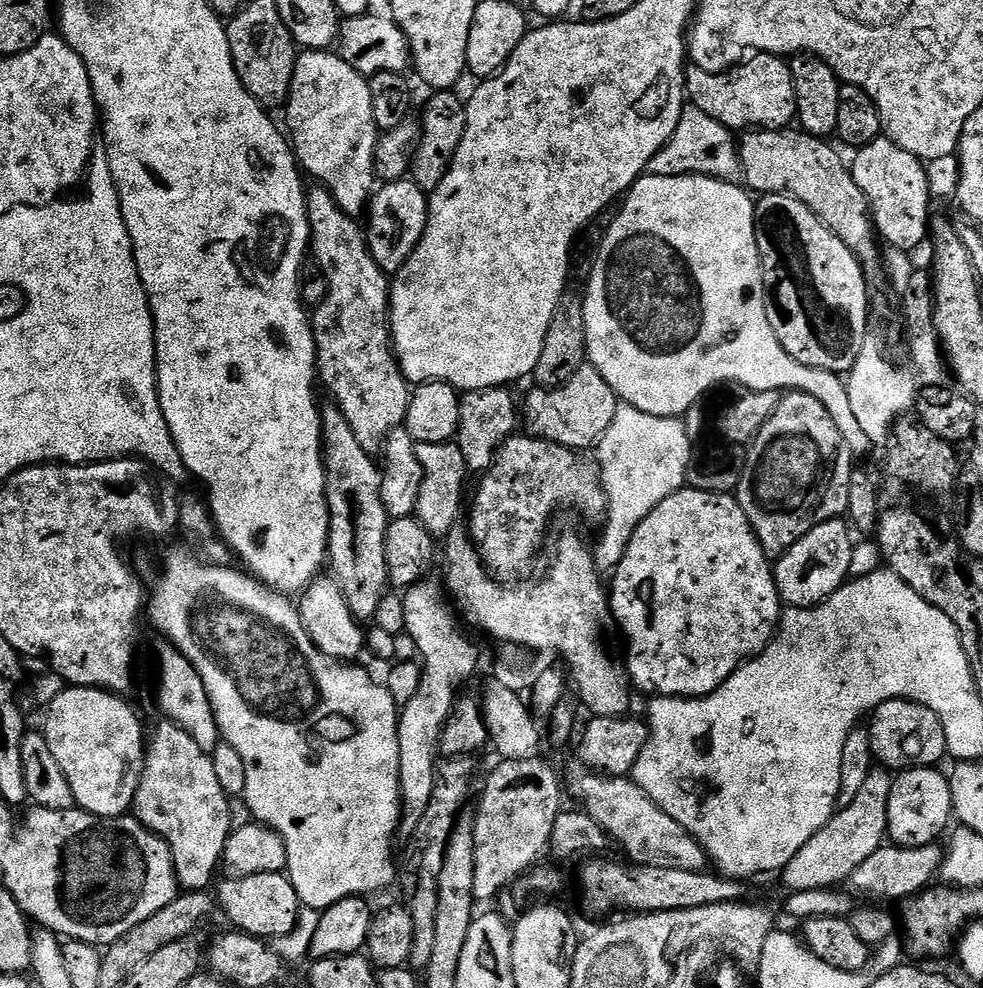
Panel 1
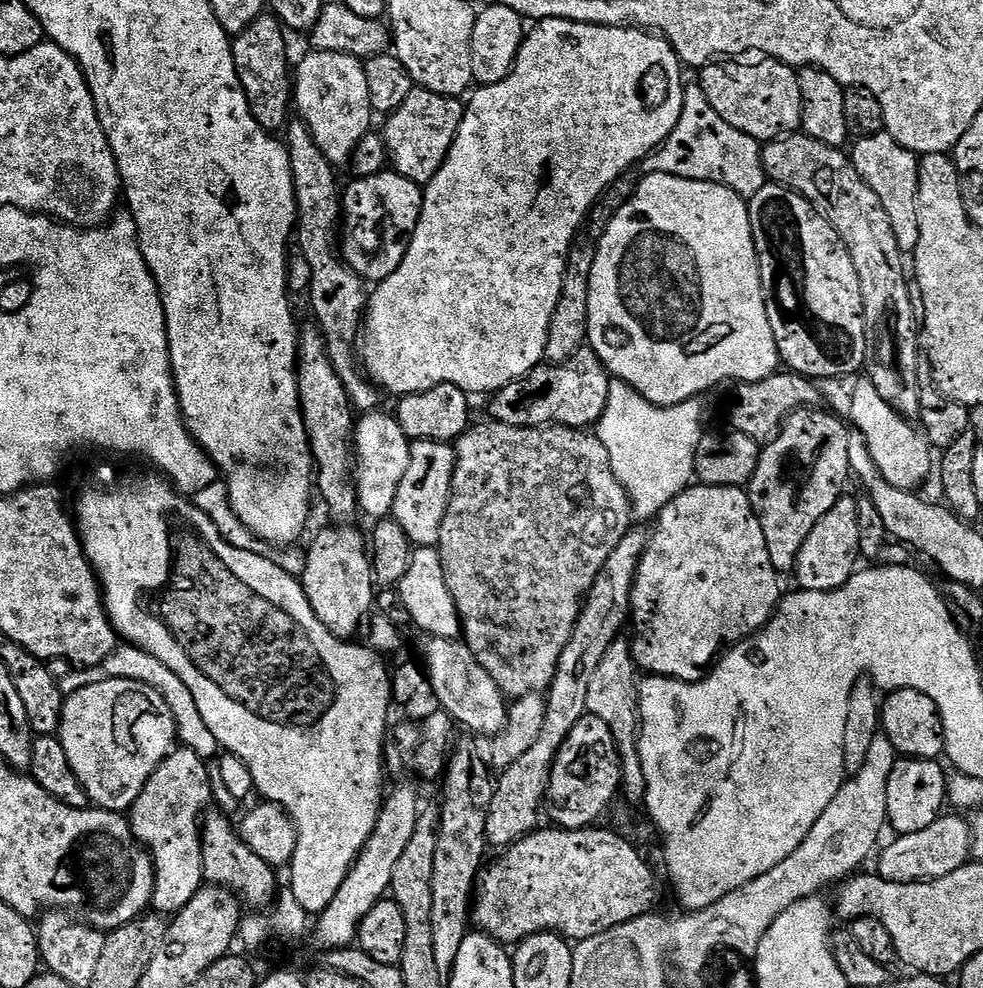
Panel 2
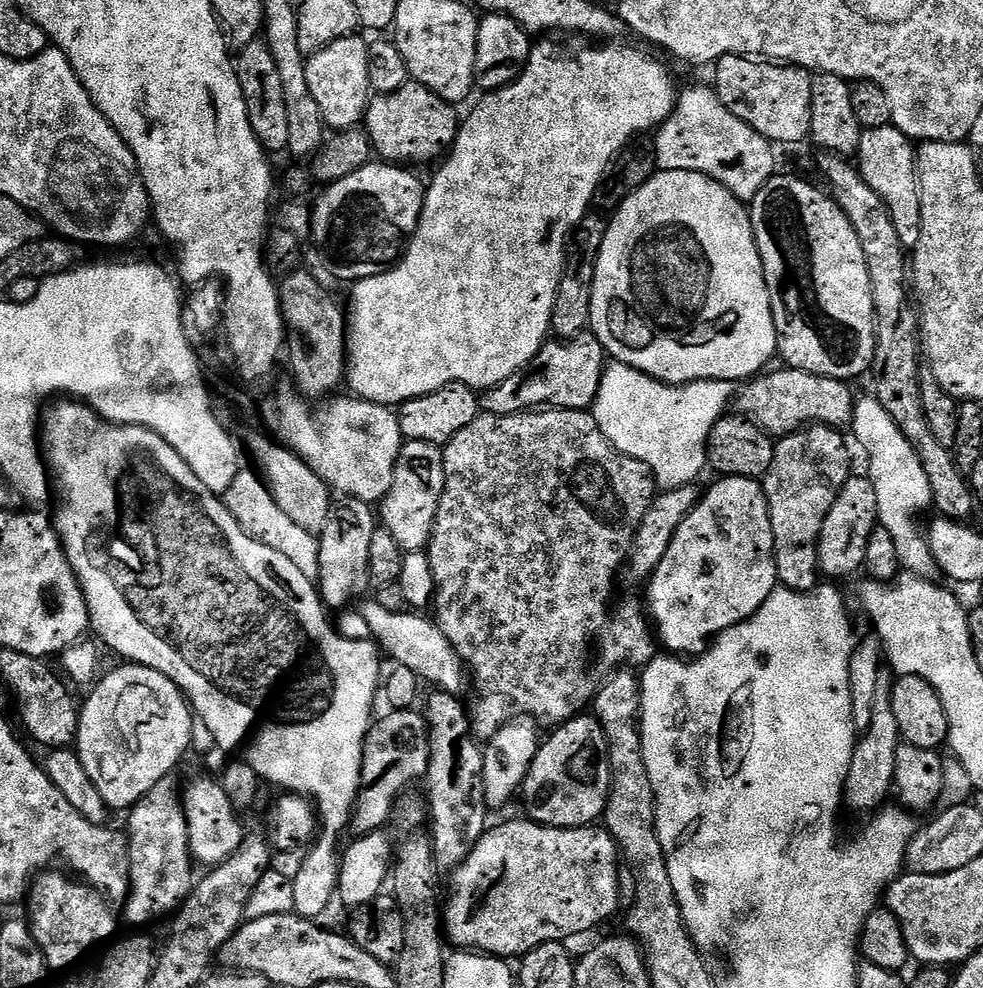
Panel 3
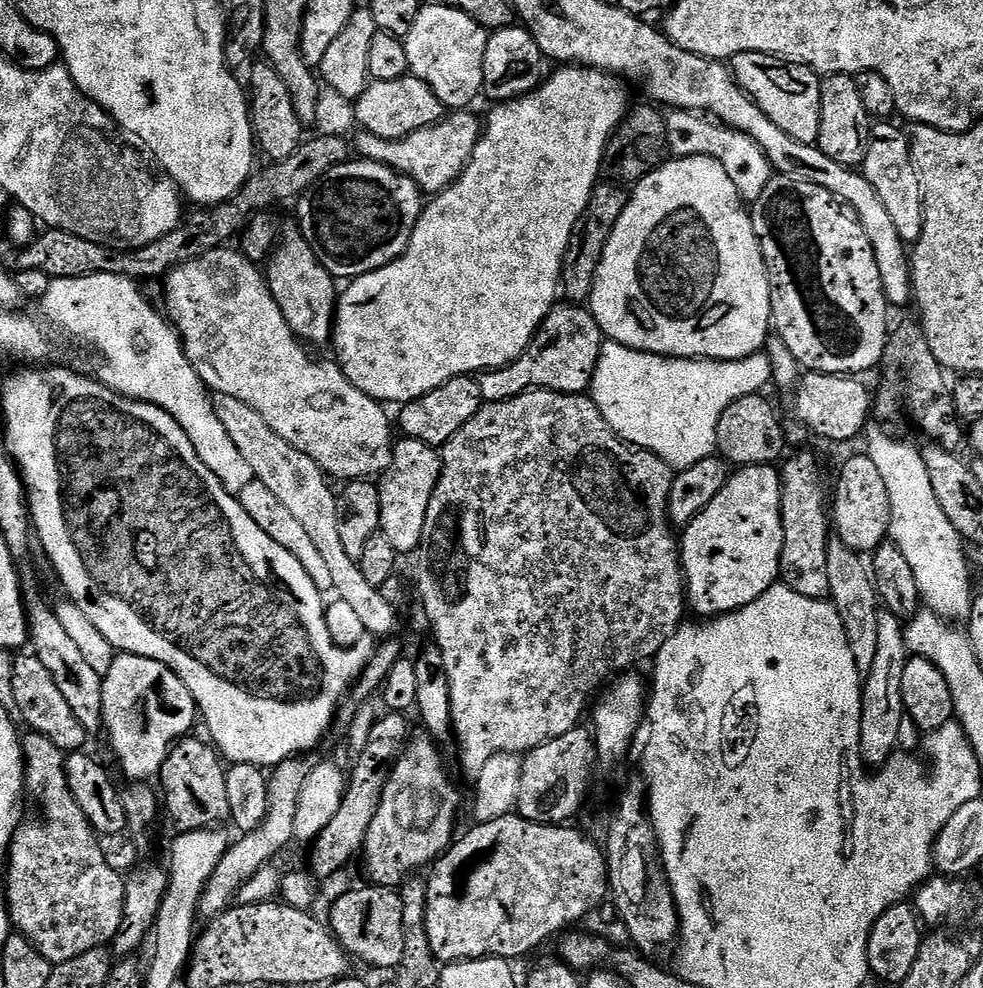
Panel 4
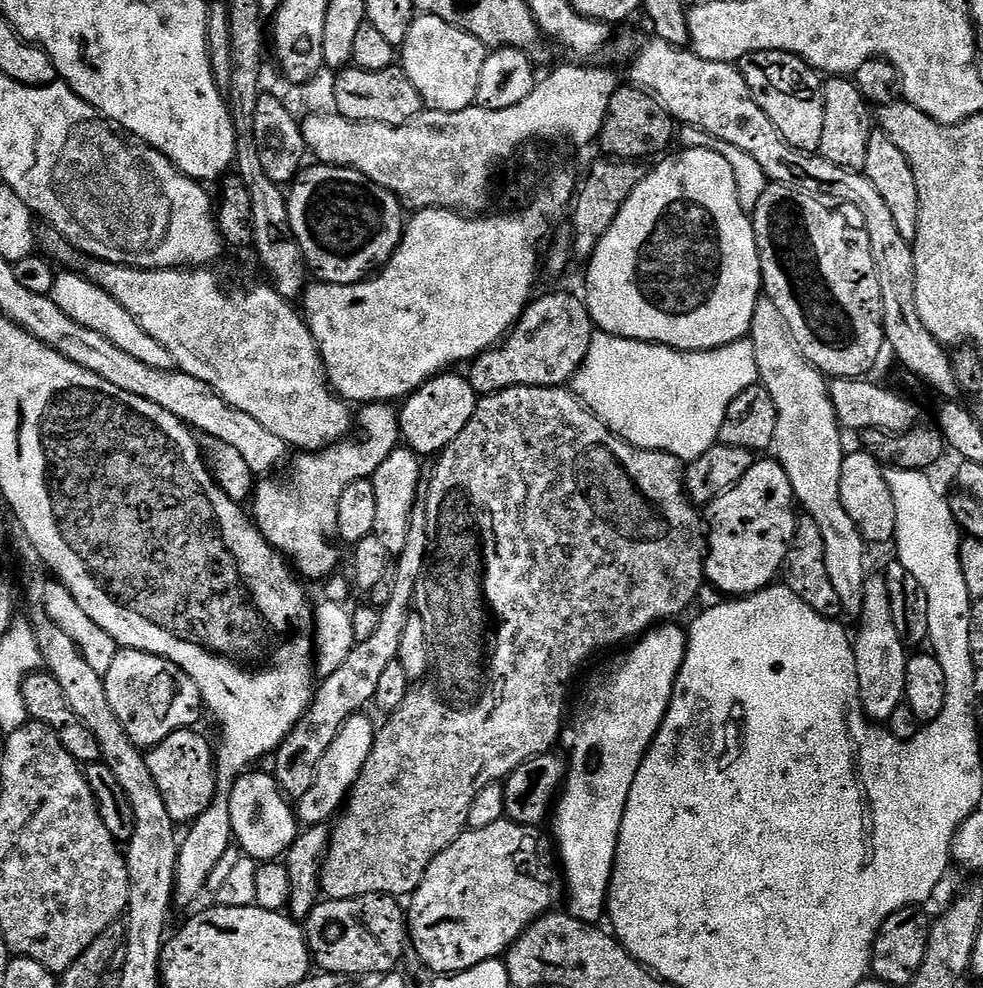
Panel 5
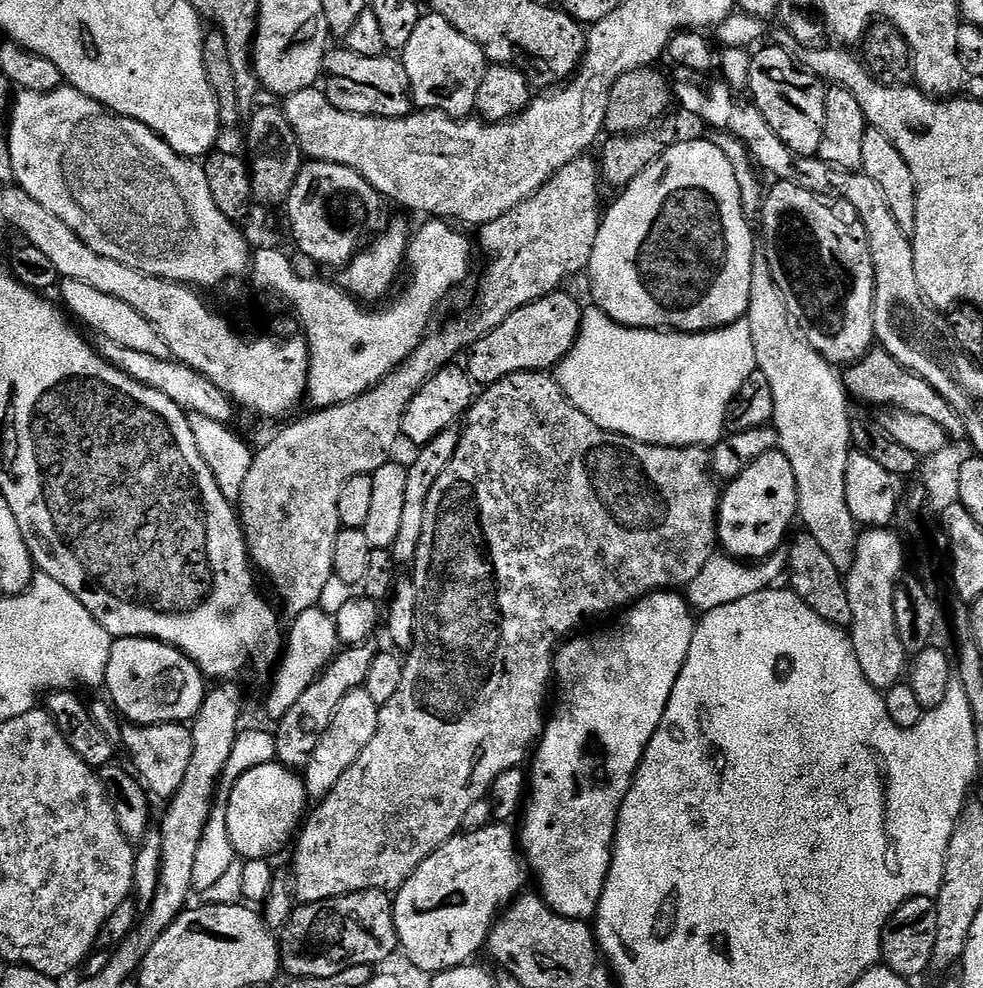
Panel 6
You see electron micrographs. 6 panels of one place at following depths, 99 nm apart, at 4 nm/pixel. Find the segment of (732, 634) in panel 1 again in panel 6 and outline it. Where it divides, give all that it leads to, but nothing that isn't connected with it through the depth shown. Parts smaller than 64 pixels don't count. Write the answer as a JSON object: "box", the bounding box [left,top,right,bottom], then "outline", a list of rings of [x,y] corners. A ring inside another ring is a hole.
{"box":[718,451,798,562],"outline":[[[782,451],[758,458],[750,470],[744,471],[723,489],[720,498],[718,544],[735,560],[757,562],[781,551],[785,547],[788,527],[798,516],[798,486],[794,478],[794,466]]]}

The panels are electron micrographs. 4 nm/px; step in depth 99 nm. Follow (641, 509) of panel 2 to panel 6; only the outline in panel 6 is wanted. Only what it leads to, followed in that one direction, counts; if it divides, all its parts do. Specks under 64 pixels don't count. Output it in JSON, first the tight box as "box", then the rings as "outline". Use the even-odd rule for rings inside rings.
{"box":[554,306,757,448],"outline":[[[592,306],[584,312],[580,333],[572,352],[555,369],[554,379],[568,401],[594,426],[616,432],[638,444],[660,444],[664,448],[708,446],[713,443],[712,428],[723,429],[728,407],[742,386],[757,371],[754,338],[747,319],[716,328],[713,332],[674,332],[654,328],[627,328]]]}

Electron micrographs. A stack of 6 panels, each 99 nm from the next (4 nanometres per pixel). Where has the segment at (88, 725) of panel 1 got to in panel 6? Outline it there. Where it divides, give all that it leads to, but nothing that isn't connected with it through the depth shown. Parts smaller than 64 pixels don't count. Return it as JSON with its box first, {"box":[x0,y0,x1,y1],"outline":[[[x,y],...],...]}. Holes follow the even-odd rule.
{"box":[104,636,204,724],"outline":[[[122,636],[113,643],[104,679],[115,711],[129,724],[174,724],[195,720],[204,705],[204,683],[204,673],[185,652],[145,636]]]}

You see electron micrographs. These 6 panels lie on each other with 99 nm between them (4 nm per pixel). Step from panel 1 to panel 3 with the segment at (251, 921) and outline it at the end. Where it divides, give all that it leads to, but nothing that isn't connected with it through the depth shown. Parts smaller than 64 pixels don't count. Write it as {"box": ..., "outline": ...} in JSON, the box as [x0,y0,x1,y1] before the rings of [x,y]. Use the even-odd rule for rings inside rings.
{"box":[182,776,246,866],"outline":[[[196,776],[182,788],[184,814],[188,827],[188,848],[197,865],[215,866],[230,858],[238,846],[242,846],[246,829],[240,825],[238,809],[226,798],[226,790],[219,779],[212,776]]]}

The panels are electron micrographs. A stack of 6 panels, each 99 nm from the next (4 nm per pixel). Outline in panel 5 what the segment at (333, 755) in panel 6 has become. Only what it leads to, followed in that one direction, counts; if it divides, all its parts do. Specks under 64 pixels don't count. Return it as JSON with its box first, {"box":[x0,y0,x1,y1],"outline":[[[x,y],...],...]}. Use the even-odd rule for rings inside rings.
{"box":[298,714,377,825],"outline":[[[368,714],[351,716],[342,726],[342,730],[338,730],[338,738],[330,742],[330,750],[326,750],[326,754],[322,754],[322,762],[318,762],[314,784],[298,801],[298,820],[301,825],[328,824],[343,809],[348,793],[355,786],[356,779],[362,774],[370,758],[377,731],[377,725],[375,723],[372,725]]]}

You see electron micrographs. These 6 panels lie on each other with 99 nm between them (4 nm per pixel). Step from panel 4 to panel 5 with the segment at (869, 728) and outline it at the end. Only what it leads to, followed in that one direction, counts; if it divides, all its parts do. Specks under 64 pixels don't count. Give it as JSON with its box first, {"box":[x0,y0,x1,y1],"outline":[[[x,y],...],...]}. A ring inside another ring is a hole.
{"box":[854,575,909,722],"outline":[[[869,575],[864,583],[862,610],[858,614],[860,633],[854,636],[858,690],[864,713],[873,722],[886,722],[899,704],[905,703],[906,666],[909,653],[904,639],[894,626],[894,614],[890,611],[890,594],[886,590],[883,575]]]}

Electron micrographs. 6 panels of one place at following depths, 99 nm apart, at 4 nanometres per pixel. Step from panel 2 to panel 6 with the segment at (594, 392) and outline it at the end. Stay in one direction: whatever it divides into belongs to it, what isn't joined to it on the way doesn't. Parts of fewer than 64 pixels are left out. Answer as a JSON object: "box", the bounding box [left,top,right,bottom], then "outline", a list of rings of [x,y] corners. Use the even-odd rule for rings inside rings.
{"box":[467,290,583,386],"outline":[[[568,290],[551,292],[549,296],[514,310],[514,314],[510,314],[502,326],[490,330],[467,349],[468,377],[472,379],[473,385],[487,386],[497,384],[510,374],[555,369],[571,354],[583,317],[582,307]]]}

